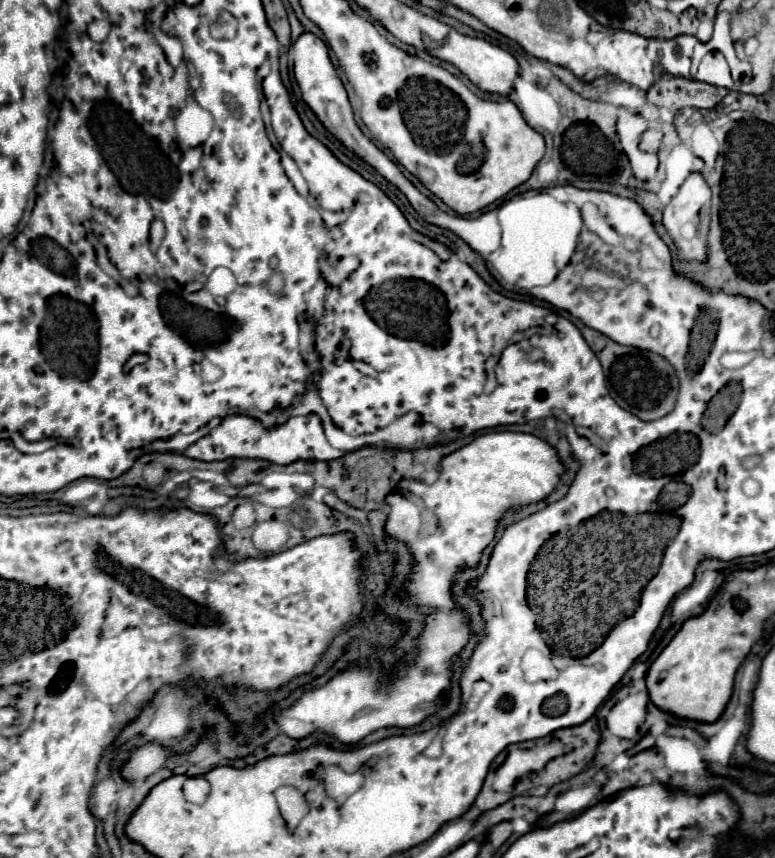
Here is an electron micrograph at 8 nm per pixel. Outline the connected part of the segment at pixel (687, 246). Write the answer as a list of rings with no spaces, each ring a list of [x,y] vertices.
[[[692,172],[686,182],[680,186],[678,194],[670,200],[670,204],[664,208],[662,218],[666,230],[674,238],[674,244],[678,246],[678,252],[684,260],[704,260],[706,256],[706,234],[710,224],[710,186],[706,184],[704,176],[700,172]]]

